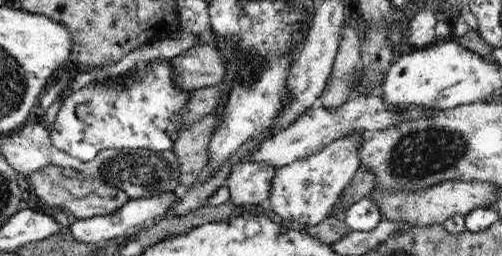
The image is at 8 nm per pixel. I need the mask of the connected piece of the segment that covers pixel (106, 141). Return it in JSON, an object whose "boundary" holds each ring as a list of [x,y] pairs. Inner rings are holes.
{"boundary":[[[156,58],[155,60],[140,60],[140,63],[133,65],[127,73],[123,73],[120,76],[113,76],[112,78],[107,78],[106,80],[99,80],[95,83],[89,83],[86,86],[80,88],[78,91],[71,94],[69,97],[65,98],[62,102],[61,107],[55,117],[55,121],[50,128],[50,134],[52,139],[52,144],[61,151],[68,153],[69,155],[76,157],[77,159],[88,162],[91,161],[100,151],[110,150],[110,149],[152,149],[153,151],[163,151],[167,149],[172,149],[174,142],[177,141],[179,131],[181,131],[181,121],[183,117],[189,113],[189,108],[187,105],[191,103],[191,91],[187,88],[182,87],[181,78],[179,78],[179,72],[176,71],[174,63],[171,62],[169,58]],[[80,103],[85,103],[91,109],[90,113],[87,114],[83,119],[77,118],[75,114],[75,109]]]}

